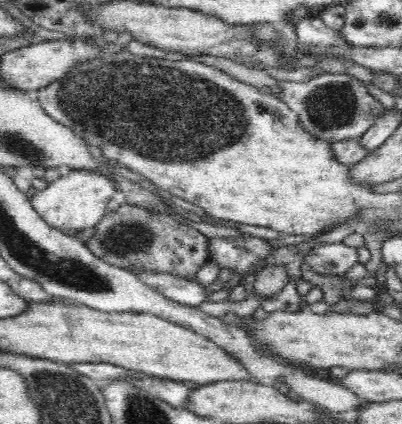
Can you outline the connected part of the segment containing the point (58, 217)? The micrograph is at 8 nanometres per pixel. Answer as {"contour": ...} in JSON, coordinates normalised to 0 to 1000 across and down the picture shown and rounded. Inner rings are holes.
{"contour":[[[174,403],[129,427],[107,450],[95,450],[77,469],[85,495],[124,535],[154,550],[199,547],[214,535],[236,535],[261,512],[266,483],[286,460],[294,441],[284,422],[246,403]]]}

